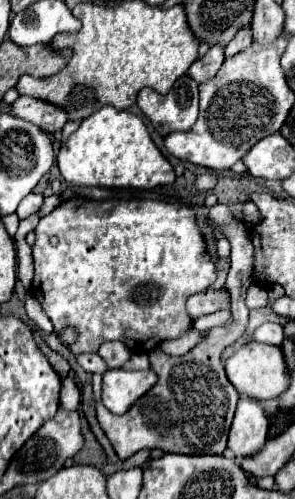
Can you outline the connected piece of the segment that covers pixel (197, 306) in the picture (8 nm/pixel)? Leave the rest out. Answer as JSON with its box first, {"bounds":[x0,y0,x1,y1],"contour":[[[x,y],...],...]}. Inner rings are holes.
{"bounds":[187,288,231,320],"contour":[[[207,288],[199,294],[193,294],[187,300],[187,312],[189,312],[189,316],[193,316],[193,320],[197,320],[199,316],[231,308],[229,302],[231,302],[231,298],[229,298],[229,292],[225,288],[221,288],[221,290]]]}

